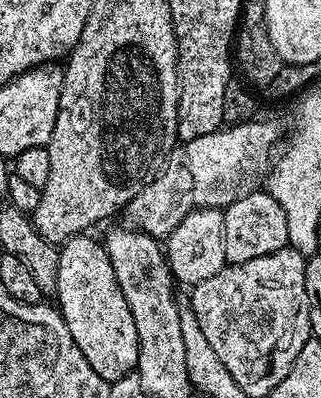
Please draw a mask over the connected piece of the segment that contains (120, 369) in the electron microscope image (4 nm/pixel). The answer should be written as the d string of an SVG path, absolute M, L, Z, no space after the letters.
M89 234L73 236L60 245L55 304L65 319L67 330L71 330L71 338L75 338L75 346L79 346L79 350L83 350L83 358L91 362L91 370L95 370L99 378L112 382L130 375L136 369L139 334L135 334L135 318L131 318L131 310L127 307L127 298L123 298L123 290L119 290L119 282L115 278L115 270L111 266L111 258L104 243L100 239L92 240L91 237Z

